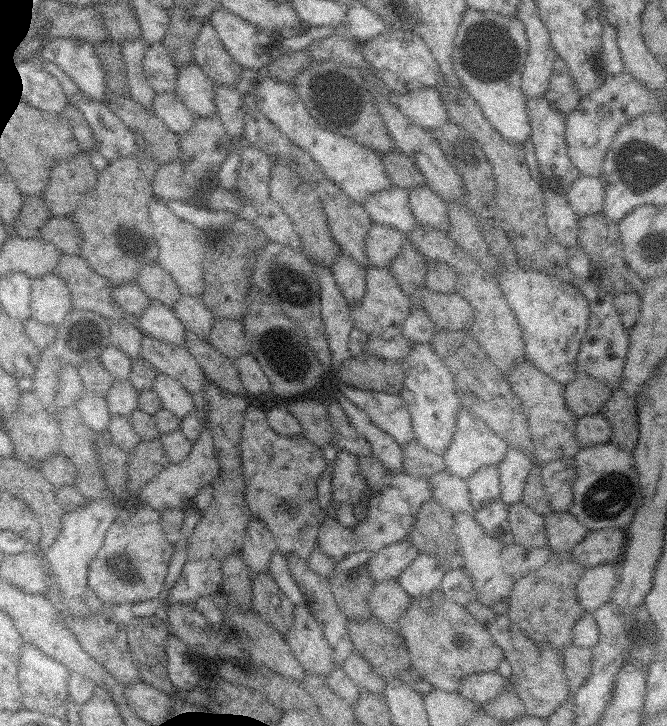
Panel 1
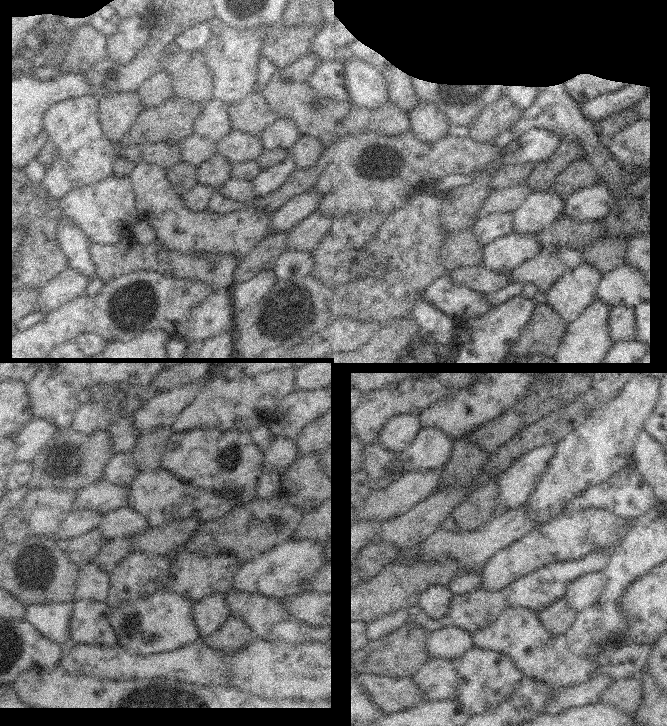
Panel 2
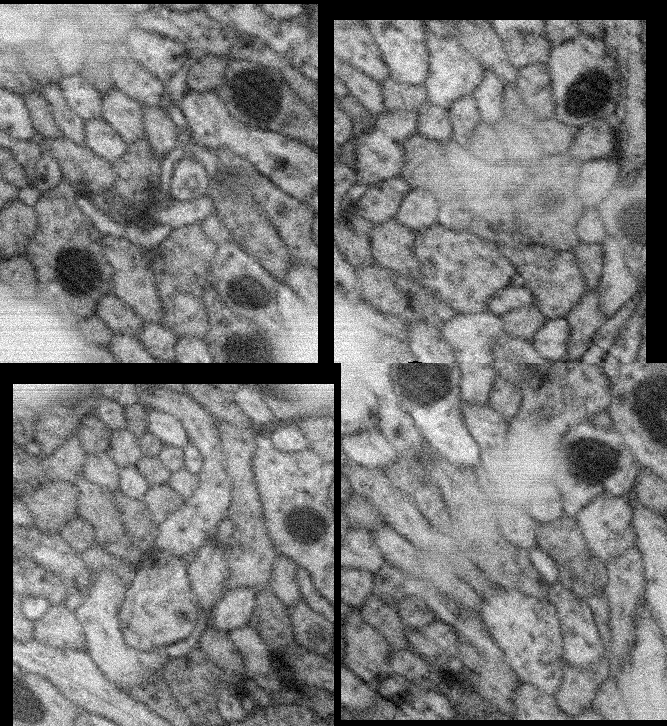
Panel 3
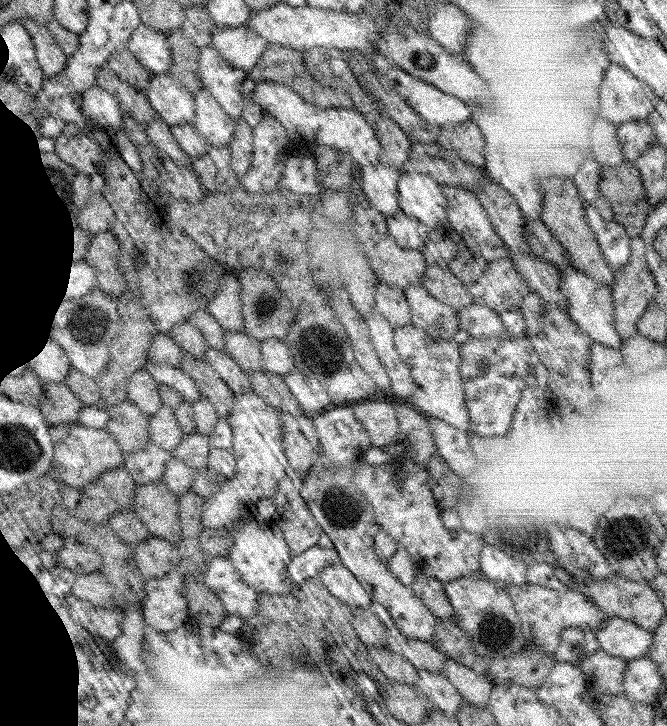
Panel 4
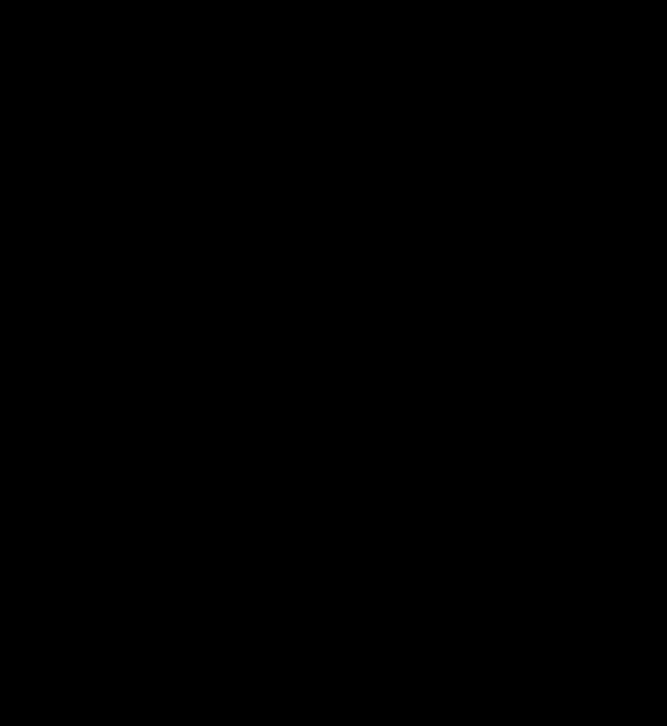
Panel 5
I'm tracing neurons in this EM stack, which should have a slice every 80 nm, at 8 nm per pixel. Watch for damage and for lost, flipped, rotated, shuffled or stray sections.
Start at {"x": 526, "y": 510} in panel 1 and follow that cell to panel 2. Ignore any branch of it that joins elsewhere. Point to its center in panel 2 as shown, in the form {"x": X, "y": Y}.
{"x": 82, "y": 550}

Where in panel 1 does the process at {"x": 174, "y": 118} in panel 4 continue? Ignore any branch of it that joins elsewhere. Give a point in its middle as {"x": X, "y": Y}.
{"x": 161, "y": 72}

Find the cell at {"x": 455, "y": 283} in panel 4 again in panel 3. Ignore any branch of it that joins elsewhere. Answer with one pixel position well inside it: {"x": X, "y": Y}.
{"x": 385, "y": 616}

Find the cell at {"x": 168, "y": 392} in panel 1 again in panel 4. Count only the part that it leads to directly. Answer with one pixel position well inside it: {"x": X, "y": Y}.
{"x": 173, "y": 376}

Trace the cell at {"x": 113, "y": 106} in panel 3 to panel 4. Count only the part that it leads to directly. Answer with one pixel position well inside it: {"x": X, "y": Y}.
{"x": 218, "y": 128}

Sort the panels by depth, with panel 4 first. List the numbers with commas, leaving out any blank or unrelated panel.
4, 2, 3, 1

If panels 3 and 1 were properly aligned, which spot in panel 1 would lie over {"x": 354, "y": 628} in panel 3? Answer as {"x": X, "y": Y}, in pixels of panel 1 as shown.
{"x": 379, "y": 288}

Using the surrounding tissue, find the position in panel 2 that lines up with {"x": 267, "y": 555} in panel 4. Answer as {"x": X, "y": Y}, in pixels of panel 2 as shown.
{"x": 96, "y": 224}

